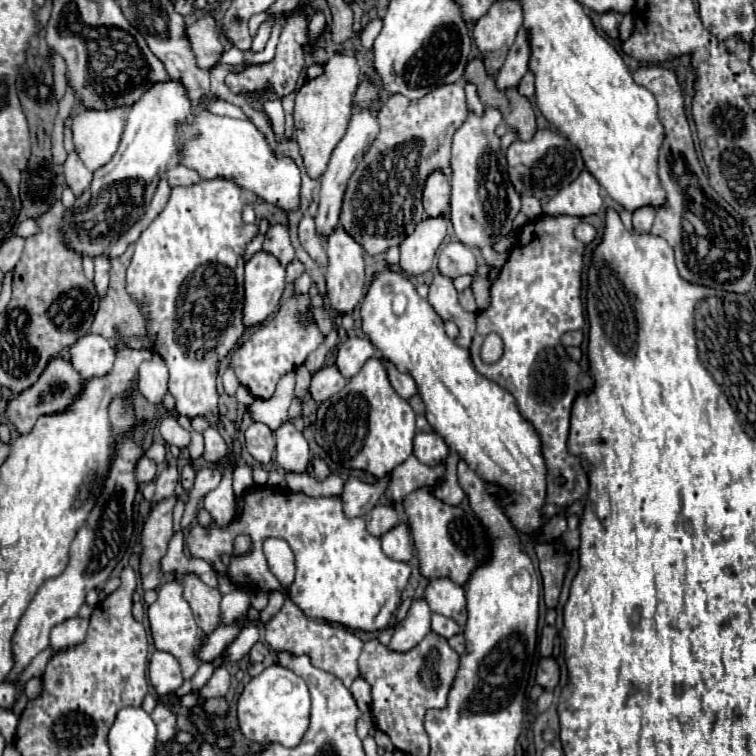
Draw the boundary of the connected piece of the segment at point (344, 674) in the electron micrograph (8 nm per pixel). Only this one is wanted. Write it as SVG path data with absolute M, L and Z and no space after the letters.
M286 598L286 604L282 606L280 612L276 612L266 624L266 644L274 650L286 650L286 652L294 652L294 654L308 654L312 664L324 672L334 674L336 678L342 680L342 684L346 688L350 688L350 684L354 682L354 678L360 676L358 670L358 656L362 652L364 642L352 634L348 628L340 626L340 624L330 624L330 622L318 622L312 620L308 616L304 616L304 612Z

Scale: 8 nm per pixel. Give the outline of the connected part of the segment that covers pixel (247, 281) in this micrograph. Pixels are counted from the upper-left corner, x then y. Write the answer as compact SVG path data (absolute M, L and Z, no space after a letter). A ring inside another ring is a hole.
M258 250L244 272L244 324L254 326L264 322L278 310L286 284L286 268L266 250Z

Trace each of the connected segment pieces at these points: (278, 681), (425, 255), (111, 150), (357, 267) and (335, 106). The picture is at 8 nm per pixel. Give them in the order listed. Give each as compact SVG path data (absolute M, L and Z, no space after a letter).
M270 666L254 676L238 698L238 724L242 734L262 746L282 744L294 748L300 744L310 718L310 692L306 682L282 666Z
M426 216L420 220L414 232L400 244L400 268L410 276L424 274L432 266L436 250L446 236L446 228L446 216Z
M130 106L110 110L82 108L72 122L74 146L80 160L92 172L110 162L120 146Z
M342 226L334 228L332 234L328 236L326 250L328 250L326 282L330 306L338 312L352 312L354 306L364 298L364 250Z
M334 54L324 64L324 72L304 84L294 98L294 134L300 144L306 170L312 178L320 178L320 174L326 170L332 150L346 132L346 120L350 118L350 96L354 94L354 84L358 84L358 76L360 66L354 56Z

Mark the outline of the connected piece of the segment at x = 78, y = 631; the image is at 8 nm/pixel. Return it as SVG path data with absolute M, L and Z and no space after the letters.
M70 618L58 626L52 628L50 632L50 646L54 652L70 648L74 644L80 644L86 636L88 630L88 620L84 618Z

